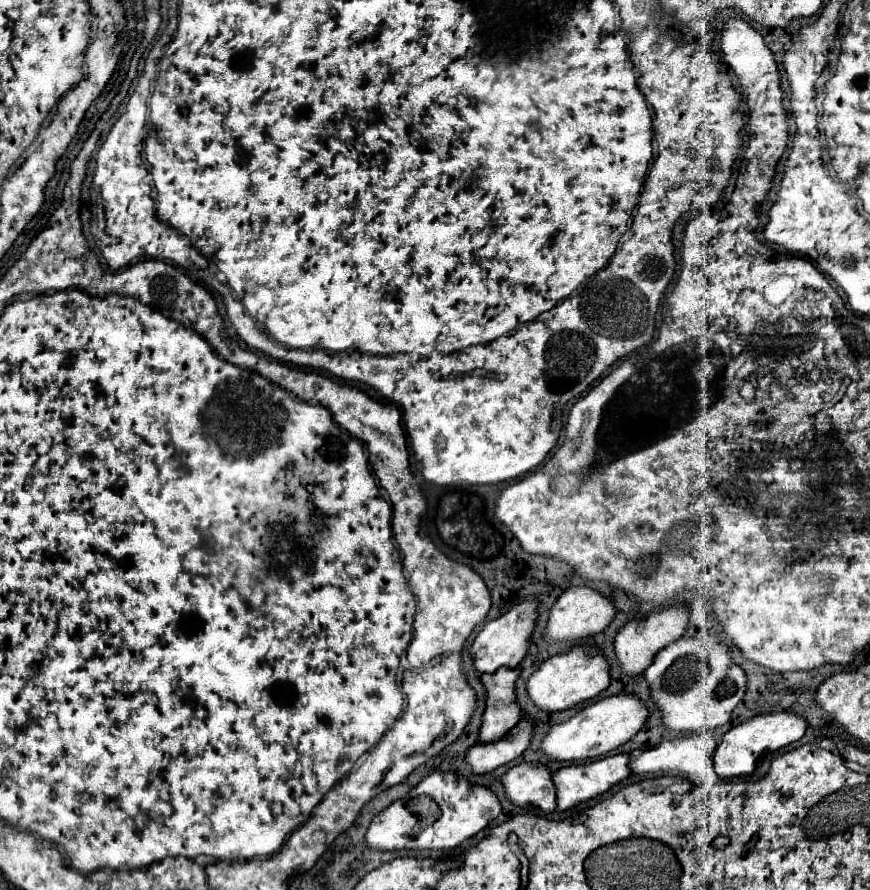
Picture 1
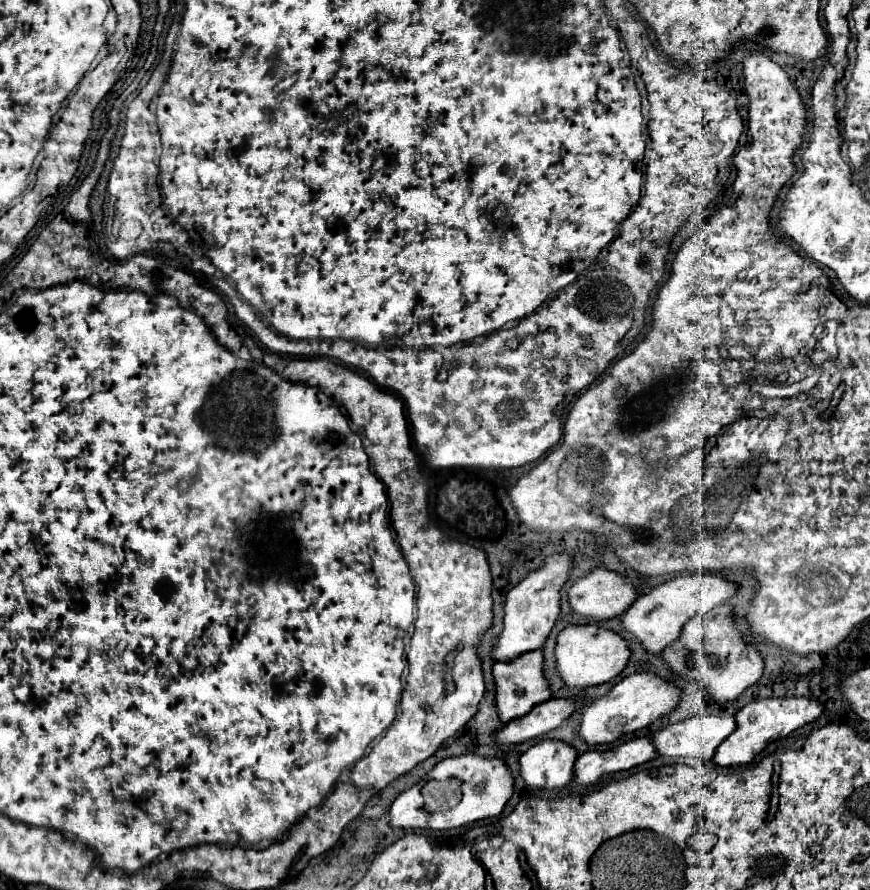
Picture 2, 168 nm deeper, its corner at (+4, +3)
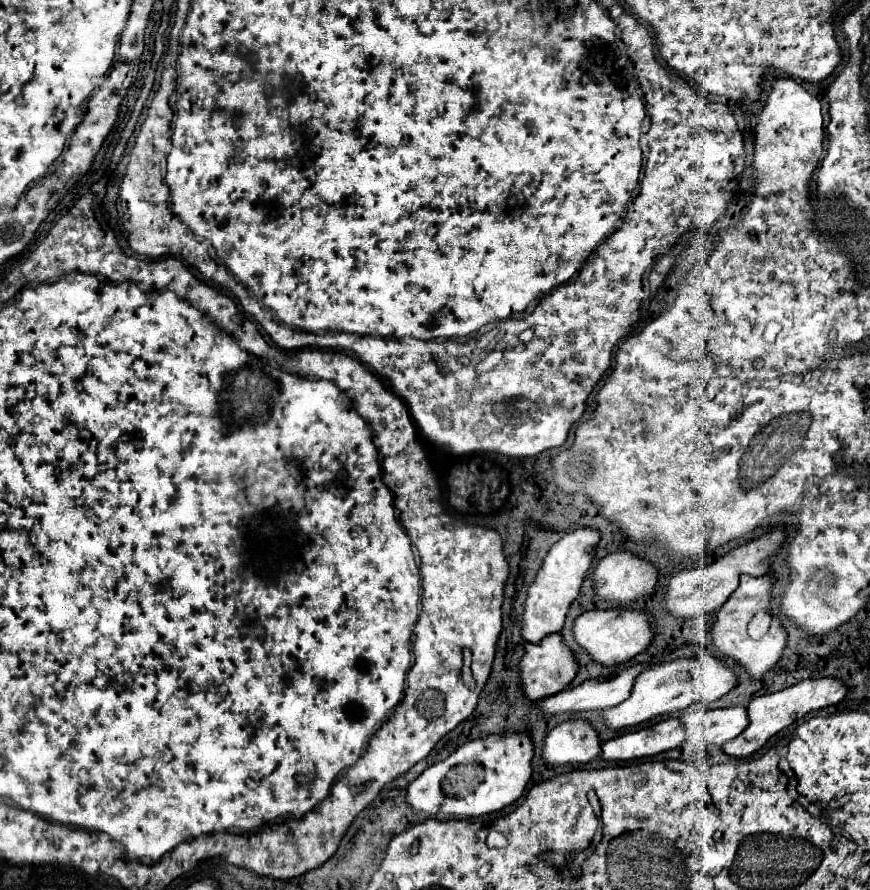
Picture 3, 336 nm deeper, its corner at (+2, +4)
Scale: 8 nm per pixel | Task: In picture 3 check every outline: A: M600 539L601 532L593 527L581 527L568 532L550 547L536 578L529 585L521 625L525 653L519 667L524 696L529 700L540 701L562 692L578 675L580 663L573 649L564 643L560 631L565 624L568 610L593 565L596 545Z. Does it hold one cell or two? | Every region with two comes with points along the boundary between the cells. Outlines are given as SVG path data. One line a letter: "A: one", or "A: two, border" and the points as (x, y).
A: two, border (559, 633), (554, 632), (546, 635), (539, 642), (525, 643)

